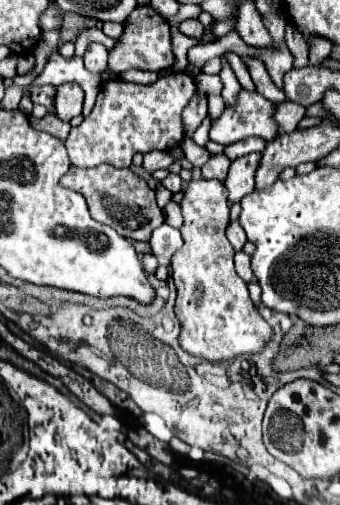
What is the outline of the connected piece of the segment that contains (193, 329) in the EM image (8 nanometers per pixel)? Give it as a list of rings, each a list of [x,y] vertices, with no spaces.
[[[191,180],[185,188],[185,196],[181,200],[183,210],[183,248],[177,250],[171,258],[173,282],[177,286],[177,300],[175,300],[175,316],[181,324],[179,344],[181,348],[197,358],[209,362],[227,362],[241,354],[259,354],[267,348],[269,340],[273,338],[273,328],[263,320],[257,306],[249,298],[247,284],[237,276],[233,264],[233,246],[225,238],[225,228],[229,226],[229,200],[225,196],[225,184],[219,180]]]

